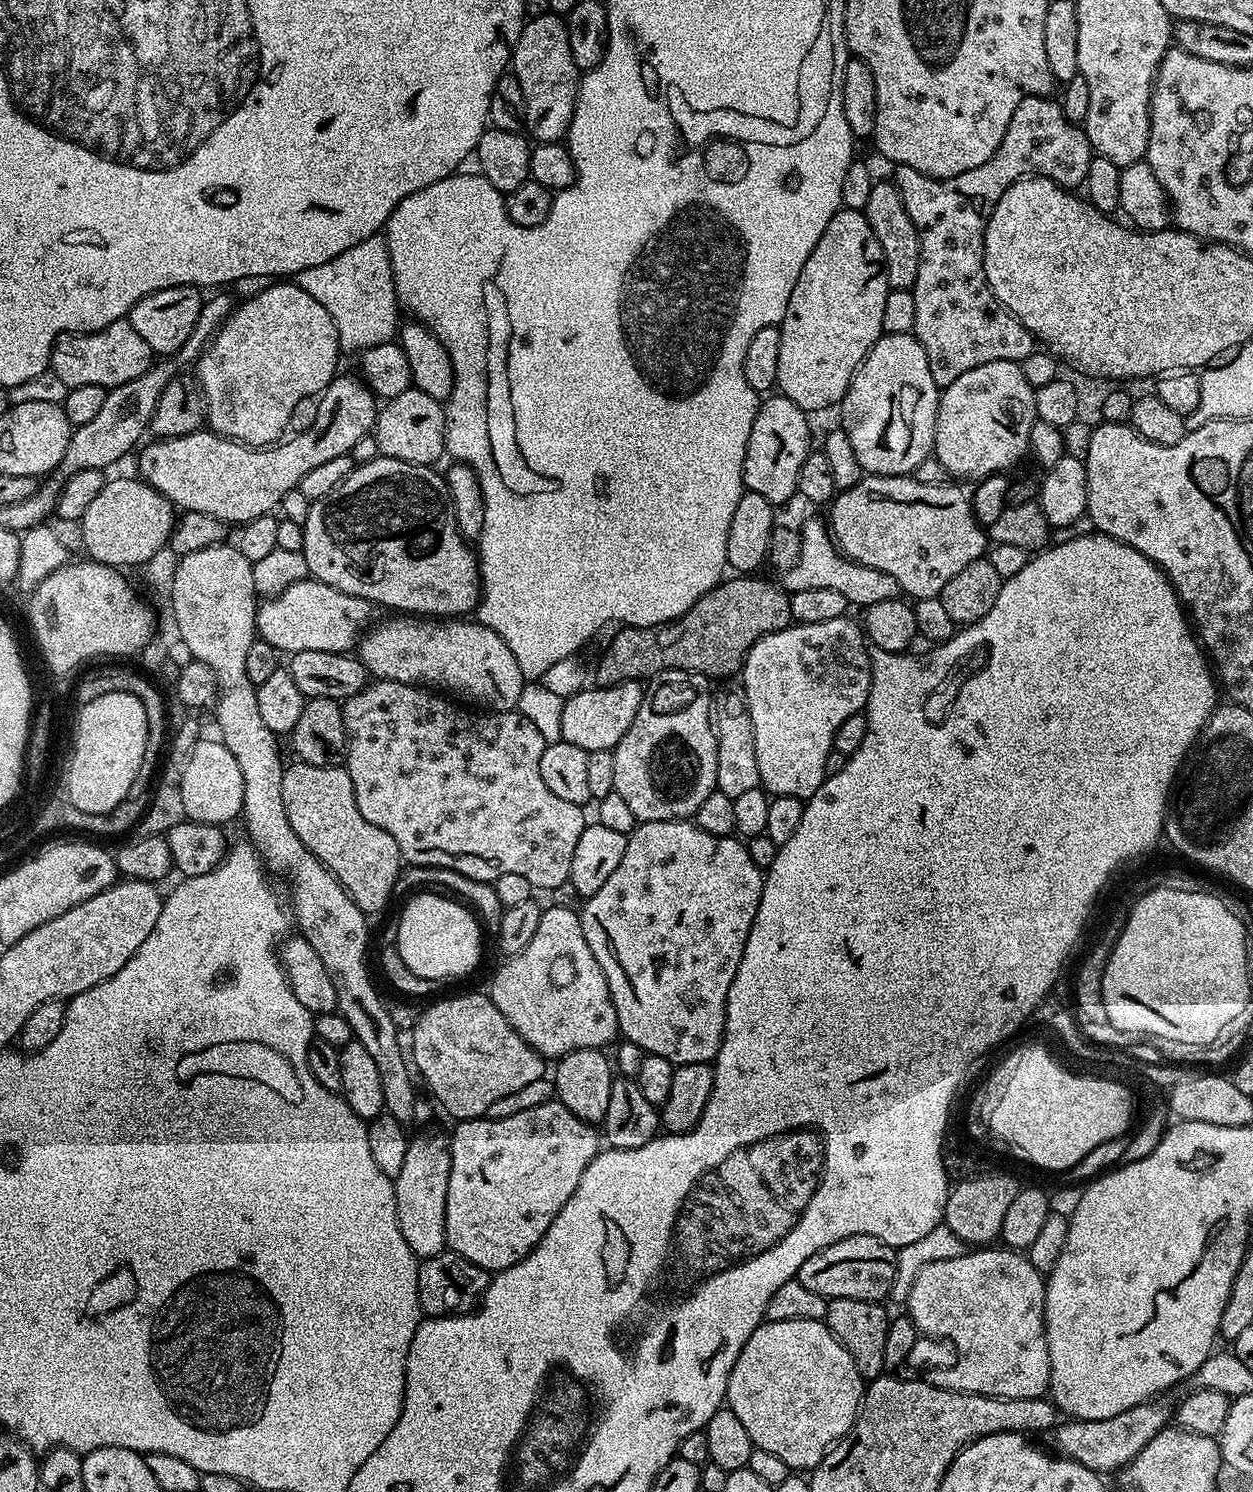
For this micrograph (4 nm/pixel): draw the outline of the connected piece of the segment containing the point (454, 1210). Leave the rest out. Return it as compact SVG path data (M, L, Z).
M556 1098L547 1100L542 1106L533 1106L530 1110L522 1110L522 1114L514 1114L510 1118L461 1120L455 1126L457 1128L450 1132L452 1161L449 1170L449 1189L446 1190L445 1238L447 1247L462 1258L474 1262L474 1266L485 1268L490 1274L504 1272L510 1266L525 1260L540 1245L540 1240L546 1234L546 1230L550 1230L550 1222L554 1222L554 1218L558 1218L558 1210L562 1210L562 1206L566 1206L566 1202L570 1202L570 1194L574 1194L574 1190L578 1190L578 1182L582 1182L582 1174L586 1170L586 1166L590 1166L590 1162L596 1157L597 1152L601 1151L601 1133L593 1125L570 1114L570 1110L566 1110L566 1106Z

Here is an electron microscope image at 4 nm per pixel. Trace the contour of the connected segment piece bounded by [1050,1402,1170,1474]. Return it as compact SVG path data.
M1145 1402L1138 1406L1130 1406L1122 1414L1114 1414L1114 1418L1101 1420L1065 1419L1057 1423L1050 1433L1053 1453L1059 1454L1065 1460L1073 1460L1089 1468L1091 1472L1105 1474L1123 1469L1131 1464L1133 1458L1157 1436L1164 1428L1169 1427L1170 1412L1163 1408L1160 1402Z

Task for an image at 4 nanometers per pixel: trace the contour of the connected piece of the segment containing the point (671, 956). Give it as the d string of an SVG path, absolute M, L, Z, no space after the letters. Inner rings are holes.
M646 820L637 823L628 836L626 854L622 854L622 862L618 862L614 874L610 874L610 879L598 889L598 894L587 897L579 909L582 934L598 966L602 966L612 995L612 1005L616 1011L616 1026L619 1035L624 1036L623 1039L627 1043L636 1044L641 1053L666 1058L673 1066L712 1064L715 1061L720 1044L724 1041L726 998L730 994L730 982L734 982L738 962L742 962L742 950L746 946L754 914L758 914L758 902L762 898L763 885L762 869L754 866L747 847L735 835L711 836L695 822L688 820Z

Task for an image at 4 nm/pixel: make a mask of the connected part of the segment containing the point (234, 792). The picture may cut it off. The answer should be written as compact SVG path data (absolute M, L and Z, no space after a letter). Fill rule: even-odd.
M201 738L194 747L191 755L190 766L186 767L185 776L181 782L182 801L185 807L187 819L197 820L200 824L227 825L227 820L232 820L241 815L244 810L244 783L242 782L242 770L238 770L238 762L234 762L234 754L226 750L226 746L216 738L207 740Z

